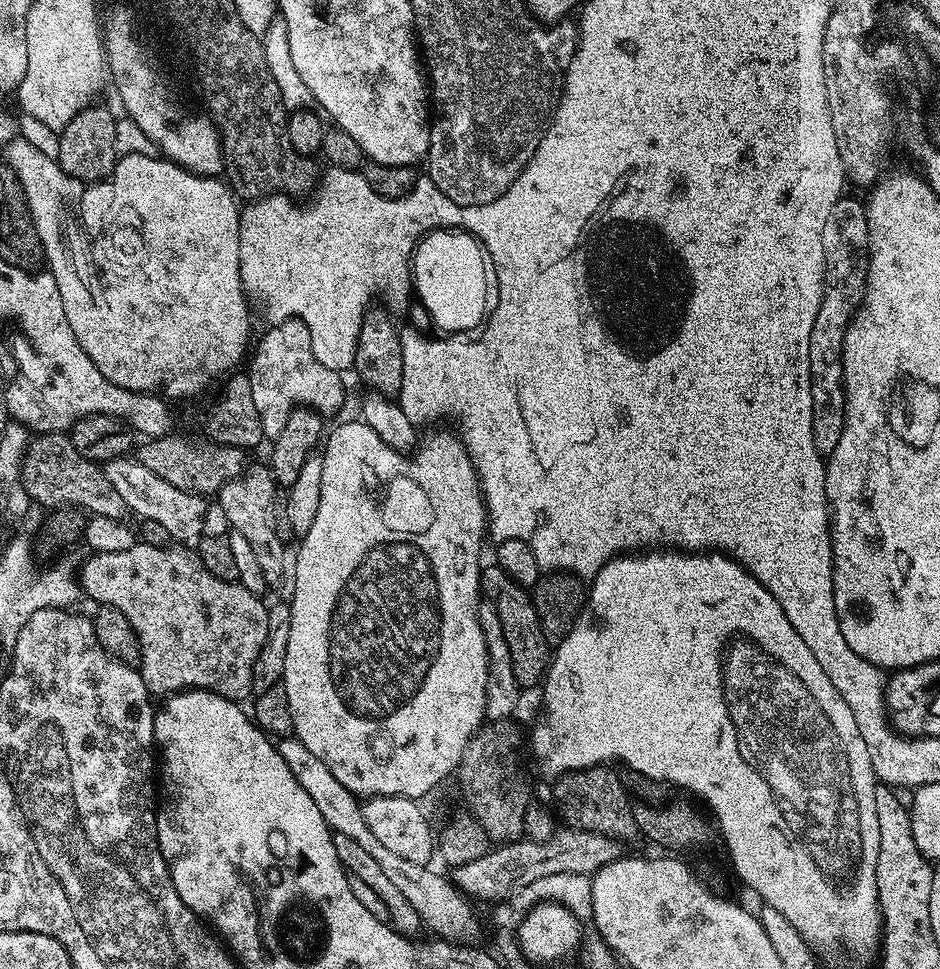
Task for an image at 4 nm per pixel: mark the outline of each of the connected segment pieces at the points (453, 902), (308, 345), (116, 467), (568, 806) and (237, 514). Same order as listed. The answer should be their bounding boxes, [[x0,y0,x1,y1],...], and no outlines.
[[277,736,478,943],[246,322,344,438],[102,458,205,542],[552,766,640,842],[218,467,284,582]]

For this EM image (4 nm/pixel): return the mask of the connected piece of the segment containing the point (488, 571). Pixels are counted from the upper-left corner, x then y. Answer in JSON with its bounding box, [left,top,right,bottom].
[480,566,550,690]

